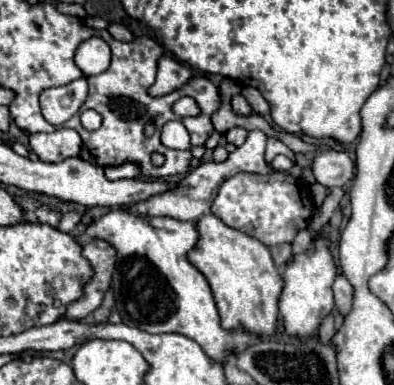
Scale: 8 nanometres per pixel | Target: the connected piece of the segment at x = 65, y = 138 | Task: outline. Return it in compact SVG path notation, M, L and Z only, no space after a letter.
M60 128L50 134L30 134L30 150L36 152L36 156L44 162L62 162L70 156L78 156L80 148L82 138L70 128Z

